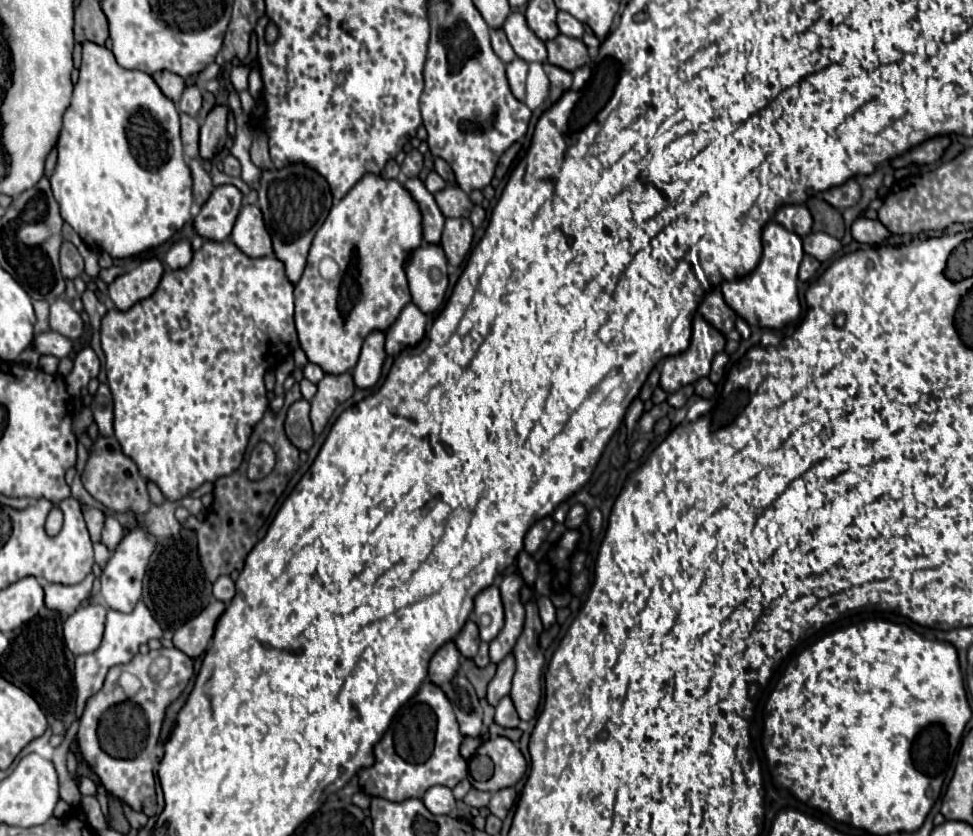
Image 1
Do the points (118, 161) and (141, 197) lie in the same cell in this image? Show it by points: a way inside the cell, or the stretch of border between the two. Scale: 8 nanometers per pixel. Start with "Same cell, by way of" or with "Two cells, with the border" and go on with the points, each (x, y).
Same cell, by way of (139, 198)

